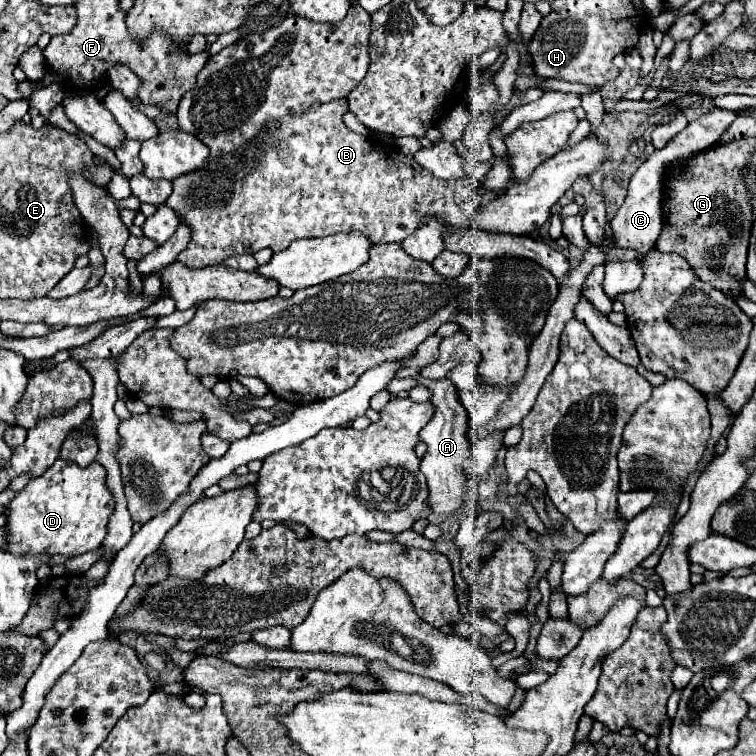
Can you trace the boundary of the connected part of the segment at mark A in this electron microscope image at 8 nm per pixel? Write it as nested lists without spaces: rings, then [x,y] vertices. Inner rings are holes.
[[[413,376],[415,384],[425,386],[431,392],[431,402],[435,406],[435,416],[421,430],[421,440],[427,444],[427,454],[421,460],[421,472],[427,478],[429,486],[429,506],[435,514],[455,514],[463,508],[465,502],[465,474],[463,464],[471,454],[471,438],[467,436],[469,420],[467,412],[457,396],[457,388],[451,380],[427,380],[425,376]]]

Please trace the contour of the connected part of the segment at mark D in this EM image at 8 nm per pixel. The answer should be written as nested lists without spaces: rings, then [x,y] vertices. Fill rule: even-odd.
[[[55,460],[43,476],[31,478],[29,484],[15,494],[9,504],[9,546],[11,554],[39,554],[45,552],[79,556],[89,550],[97,550],[107,534],[107,520],[115,510],[115,500],[107,488],[107,472],[99,462],[91,462],[87,468],[79,468],[67,460]]]

